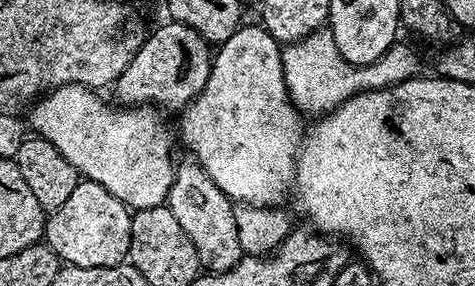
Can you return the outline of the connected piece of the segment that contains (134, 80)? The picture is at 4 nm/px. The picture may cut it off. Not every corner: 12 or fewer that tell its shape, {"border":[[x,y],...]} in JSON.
{"border":[[191,27],[150,32],[115,82],[125,107],[184,110],[213,53]]}

